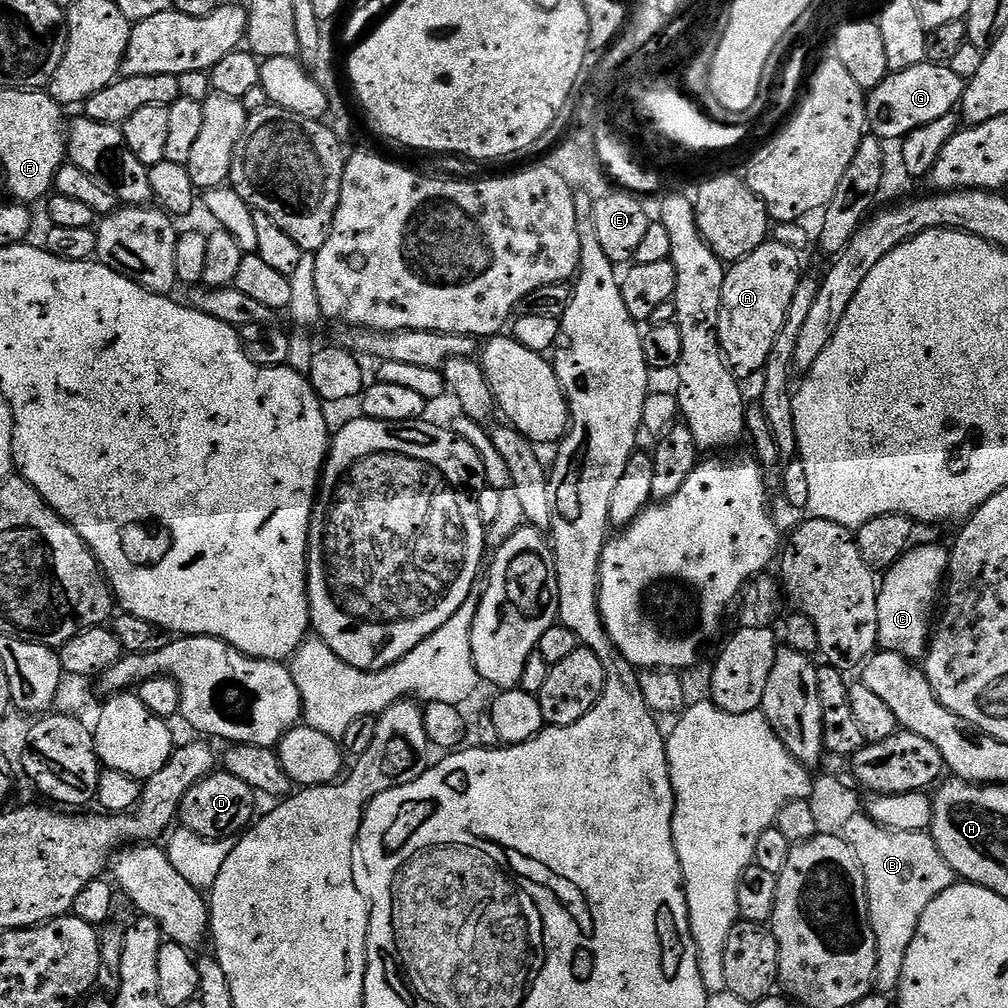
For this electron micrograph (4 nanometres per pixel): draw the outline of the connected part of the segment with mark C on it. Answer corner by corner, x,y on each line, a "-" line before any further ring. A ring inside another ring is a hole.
918,544
885,573
878,590
879,647
883,651
900,653
911,660
924,658
932,632
933,604
939,590
941,593
950,556
946,546

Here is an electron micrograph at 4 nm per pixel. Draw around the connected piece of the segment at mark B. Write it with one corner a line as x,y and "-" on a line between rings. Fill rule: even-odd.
859,814
850,818
843,837
856,851
856,861
866,878
868,917
878,946
874,988
877,993
892,994
899,989
906,950
914,942
914,930
918,930
926,906
957,883
958,877
927,831
896,832
876,824
867,814

